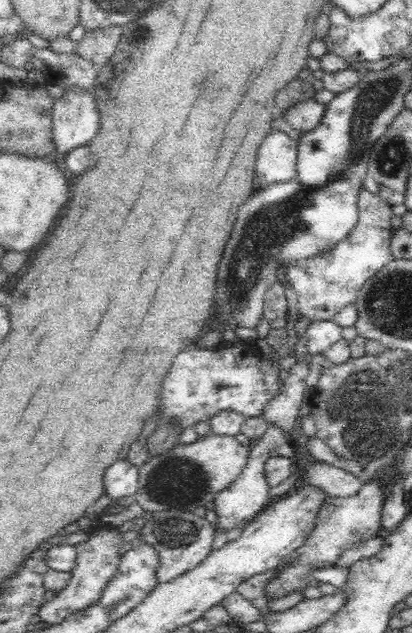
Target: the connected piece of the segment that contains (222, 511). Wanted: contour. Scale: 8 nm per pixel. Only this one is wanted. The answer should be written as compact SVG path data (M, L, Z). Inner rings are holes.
M268 422L266 433L253 443L246 467L242 470L238 479L235 479L235 482L231 483L230 487L219 491L215 495L213 503L219 517L218 523L215 523L217 531L220 531L220 529L230 531L236 523L254 518L257 513L260 513L268 505L270 502L268 497L269 487L268 482L266 482L266 476L264 476L264 463L270 457L271 451L277 450L286 443L290 443L290 439L285 435L283 429L273 422Z

